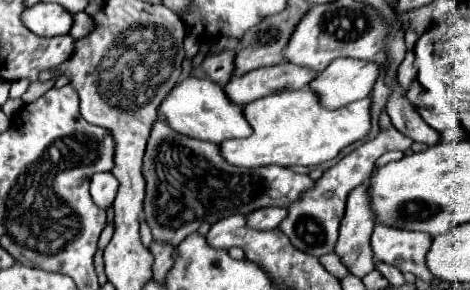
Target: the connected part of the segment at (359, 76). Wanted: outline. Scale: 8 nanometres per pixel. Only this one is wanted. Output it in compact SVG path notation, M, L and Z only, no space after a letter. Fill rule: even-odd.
M338 58L310 82L310 88L318 94L322 106L340 108L366 98L374 88L378 74L380 66L376 62Z

